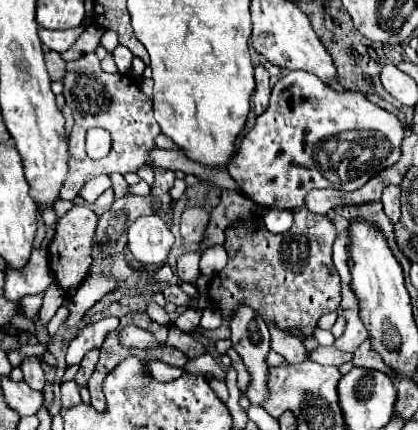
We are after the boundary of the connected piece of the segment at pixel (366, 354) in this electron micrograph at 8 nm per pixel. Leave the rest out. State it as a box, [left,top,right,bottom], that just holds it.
[353,341,397,379]

